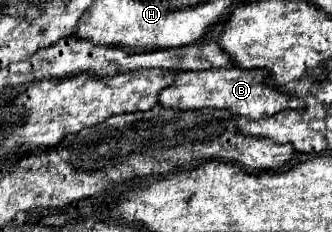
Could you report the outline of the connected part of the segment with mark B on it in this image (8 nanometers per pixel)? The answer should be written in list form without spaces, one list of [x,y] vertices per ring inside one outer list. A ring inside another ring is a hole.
[[[238,66],[230,68],[212,68],[196,72],[176,72],[174,82],[160,90],[158,104],[162,108],[176,110],[198,110],[198,108],[226,108],[238,116],[258,120],[262,116],[272,116],[284,108],[302,108],[300,100],[294,100],[282,92],[272,90],[264,84],[264,70],[244,70]]]

